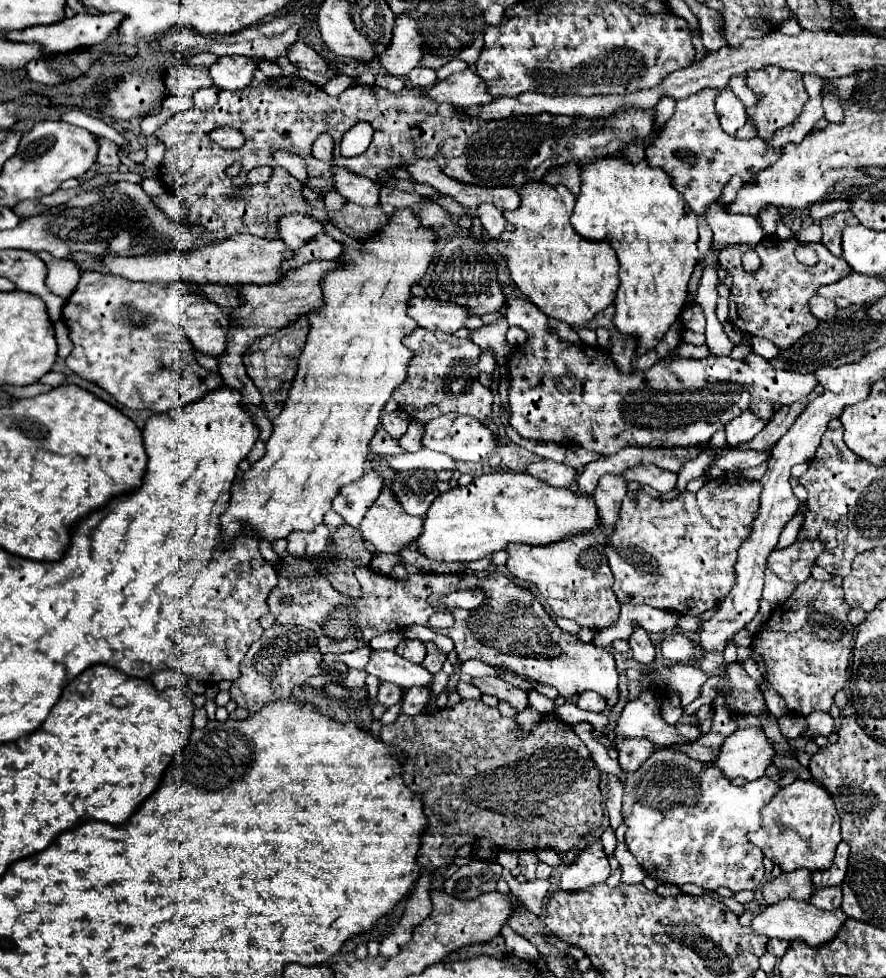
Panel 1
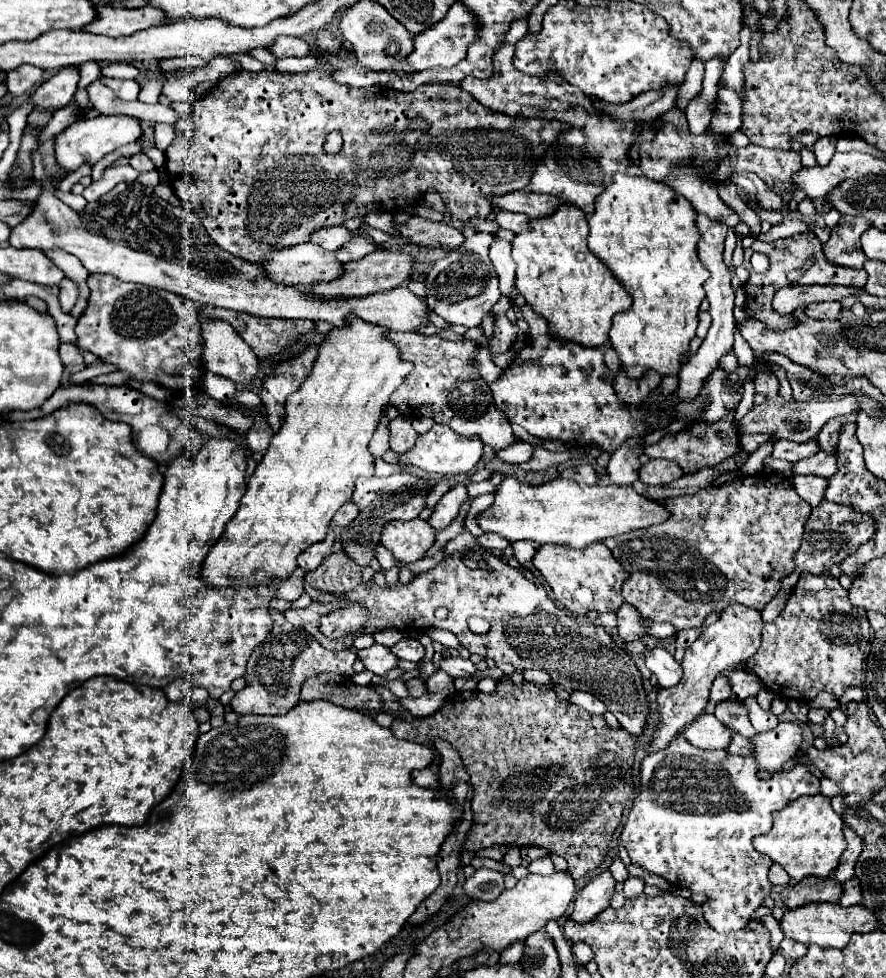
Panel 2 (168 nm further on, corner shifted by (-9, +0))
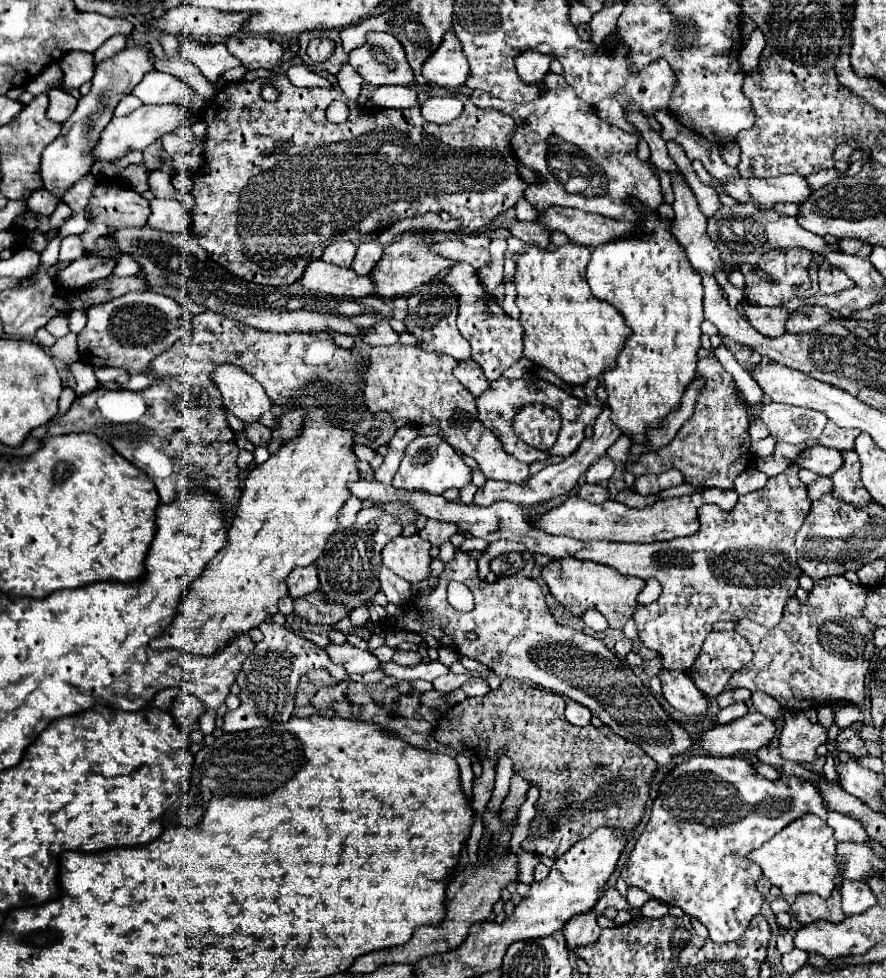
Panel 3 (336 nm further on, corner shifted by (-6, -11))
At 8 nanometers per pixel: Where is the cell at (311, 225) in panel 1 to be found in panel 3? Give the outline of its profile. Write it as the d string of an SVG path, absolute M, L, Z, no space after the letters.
M338 241L338 243L330 243L324 249L322 259L326 263L338 265L338 267L350 267L354 255L356 255L356 245L354 243L350 243L350 241Z

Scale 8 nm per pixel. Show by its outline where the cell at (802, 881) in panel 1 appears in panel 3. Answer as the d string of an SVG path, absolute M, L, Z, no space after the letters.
M834 889L830 899L822 899L820 895L810 895L810 893L802 893L796 897L794 905L792 905L792 915L796 917L798 923L806 925L806 923L814 923L820 919L838 923L844 919L842 907L840 907L840 891Z

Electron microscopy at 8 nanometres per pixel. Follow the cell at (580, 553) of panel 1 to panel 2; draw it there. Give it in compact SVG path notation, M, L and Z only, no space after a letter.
M601 542L589 544L585 548L545 544L533 558L533 566L545 576L557 602L575 616L585 616L587 612L617 612L625 602L621 596L621 586L629 578L629 572L613 558L609 548Z

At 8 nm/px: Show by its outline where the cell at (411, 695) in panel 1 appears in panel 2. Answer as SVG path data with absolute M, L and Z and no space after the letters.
M437 670L435 674L431 674L427 678L427 690L429 692L439 692L443 696L451 696L455 692L455 686L453 686L453 678L447 674L447 672L441 672Z

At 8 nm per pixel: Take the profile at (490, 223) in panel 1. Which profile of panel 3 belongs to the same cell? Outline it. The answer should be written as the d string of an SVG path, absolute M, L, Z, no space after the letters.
M516 221L516 223L512 223L508 227L508 231L514 237L518 237L524 243L534 245L538 249L546 249L548 243L550 243L550 231L544 229L544 227L540 227L536 221Z

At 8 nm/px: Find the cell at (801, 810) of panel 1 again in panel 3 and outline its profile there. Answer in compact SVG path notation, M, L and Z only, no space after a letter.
M804 815L792 825L786 825L768 843L752 851L748 859L758 863L764 877L768 877L772 885L780 887L786 897L794 897L800 893L816 893L822 899L828 899L834 889L834 877L838 875L834 831L830 831L828 823L816 815Z

